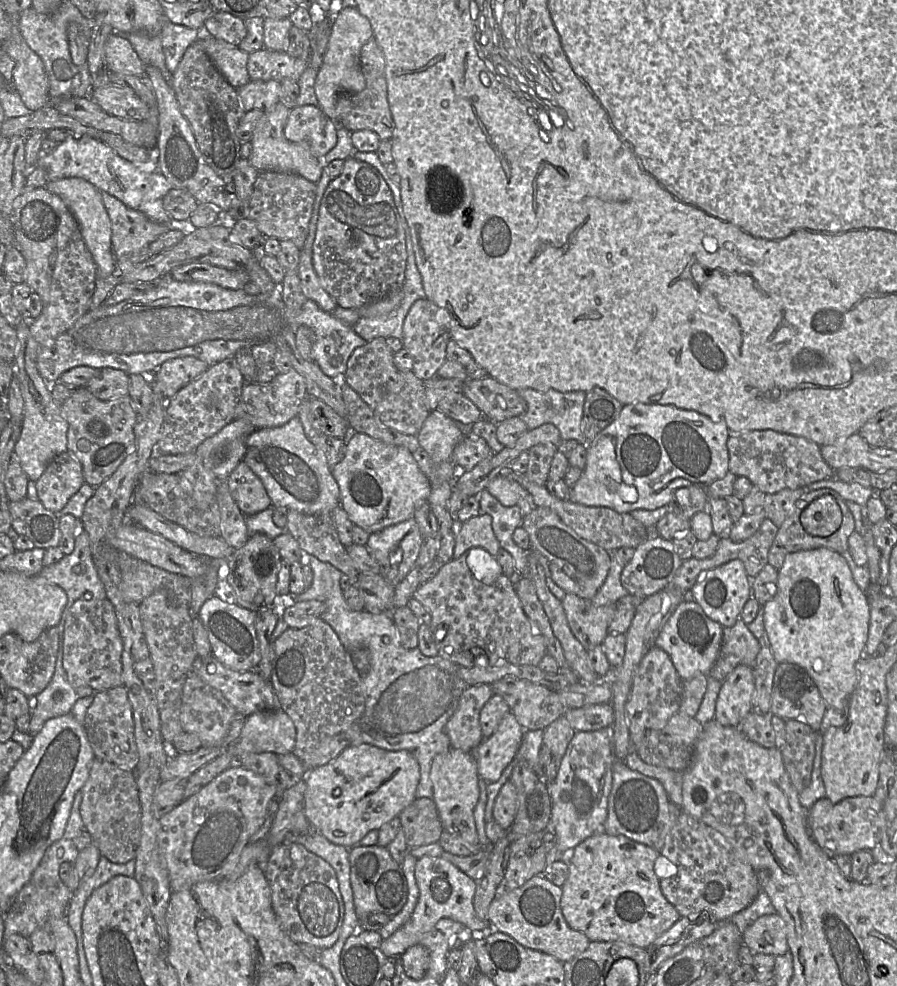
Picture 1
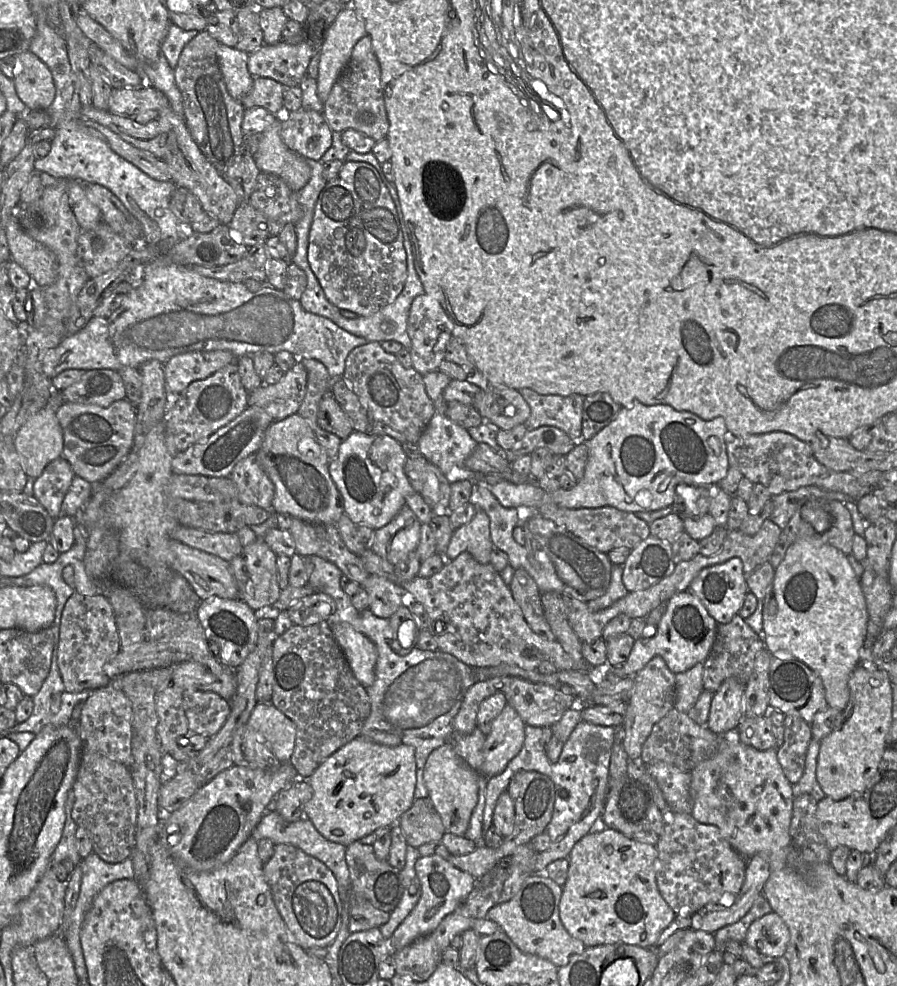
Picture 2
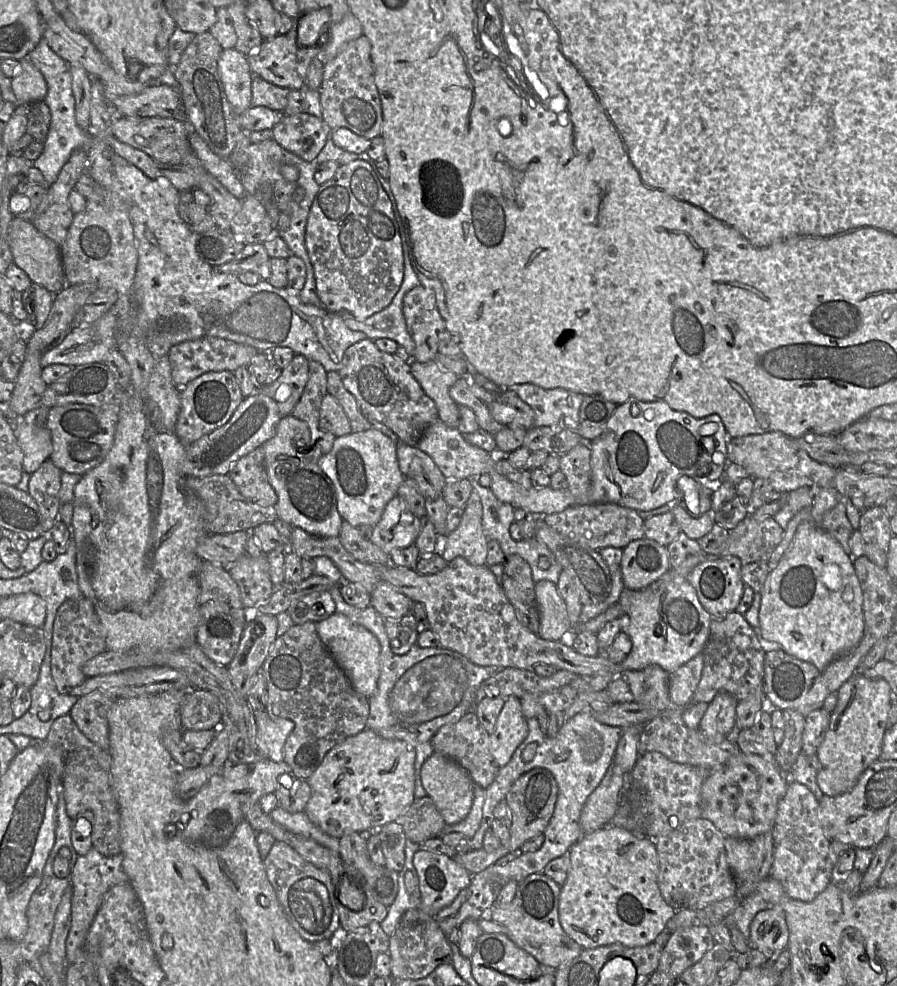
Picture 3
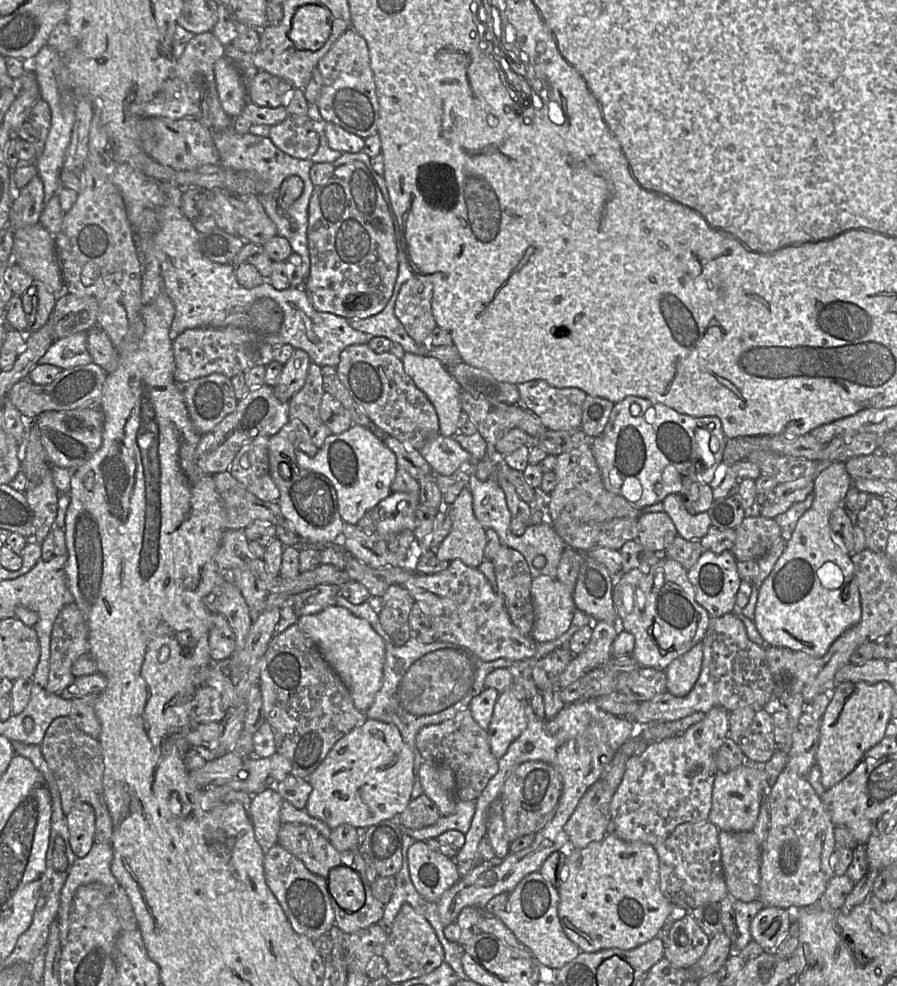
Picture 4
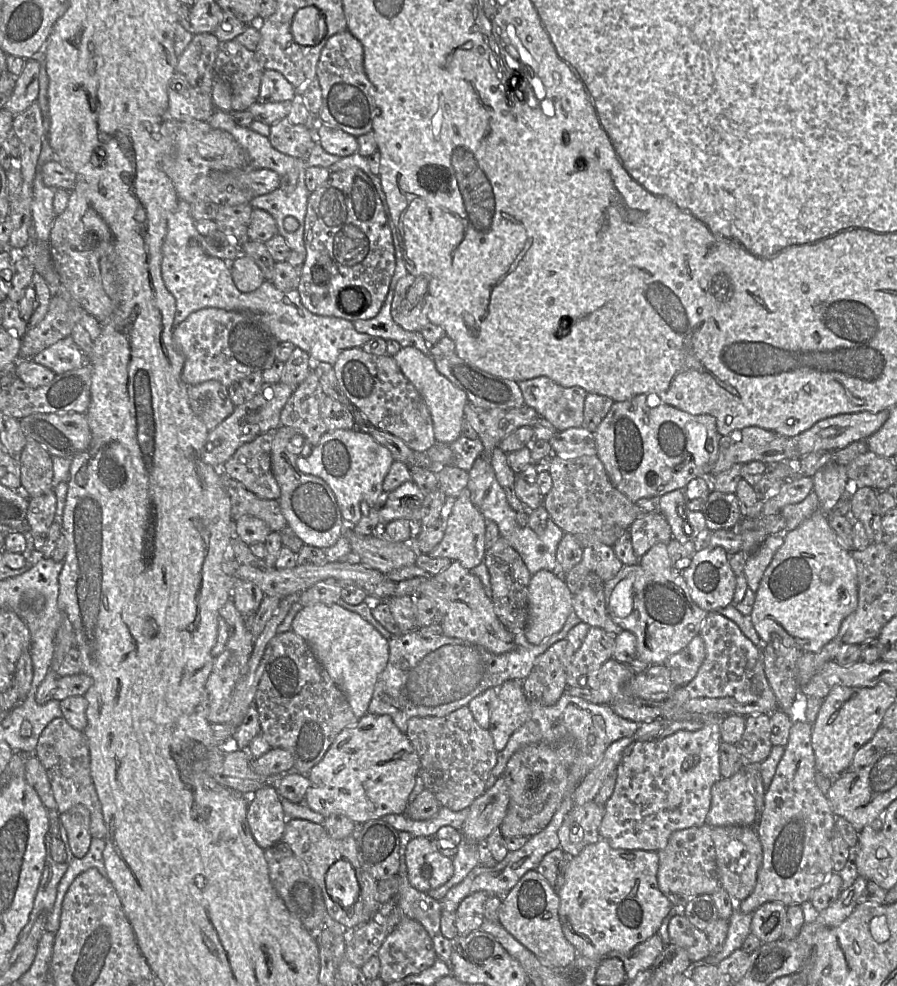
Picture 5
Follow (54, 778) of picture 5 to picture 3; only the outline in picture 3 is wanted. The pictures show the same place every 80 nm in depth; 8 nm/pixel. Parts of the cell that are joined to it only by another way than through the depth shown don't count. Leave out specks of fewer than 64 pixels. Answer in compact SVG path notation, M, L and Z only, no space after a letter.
M67 714L58 717L52 724L45 742L58 748L63 755L64 771L61 787L64 790L66 812L71 820L84 811L92 811L92 846L103 856L121 853L119 805L111 783L112 758L108 751L90 741Z

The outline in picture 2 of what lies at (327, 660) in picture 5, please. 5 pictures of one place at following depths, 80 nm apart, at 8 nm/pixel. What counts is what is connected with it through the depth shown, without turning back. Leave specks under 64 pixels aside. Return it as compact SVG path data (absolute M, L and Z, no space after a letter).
M347 622L331 624L331 630L355 678L366 688L375 680L377 648Z

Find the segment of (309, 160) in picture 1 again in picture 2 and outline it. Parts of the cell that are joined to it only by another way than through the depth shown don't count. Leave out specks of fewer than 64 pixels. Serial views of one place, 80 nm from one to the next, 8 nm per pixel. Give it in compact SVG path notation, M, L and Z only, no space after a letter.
M278 117L260 134L257 152L253 155L261 172L279 176L293 190L302 189L311 177L311 168L304 158L289 149L280 136Z

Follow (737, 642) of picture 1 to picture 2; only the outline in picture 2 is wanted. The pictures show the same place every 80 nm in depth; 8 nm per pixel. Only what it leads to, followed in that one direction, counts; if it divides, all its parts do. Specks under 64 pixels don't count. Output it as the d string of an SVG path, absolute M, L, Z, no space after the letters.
M739 614L727 624L718 624L713 646L703 663L704 690L715 693L730 677L746 684L753 672L756 656L763 648L762 639Z

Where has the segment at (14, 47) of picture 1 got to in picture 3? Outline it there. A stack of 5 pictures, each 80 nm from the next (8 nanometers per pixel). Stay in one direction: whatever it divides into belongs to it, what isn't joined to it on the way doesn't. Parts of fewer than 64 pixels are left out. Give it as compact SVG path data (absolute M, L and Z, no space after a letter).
M28 59L21 61L17 74L12 78L12 90L21 105L44 101L48 87L43 74Z

